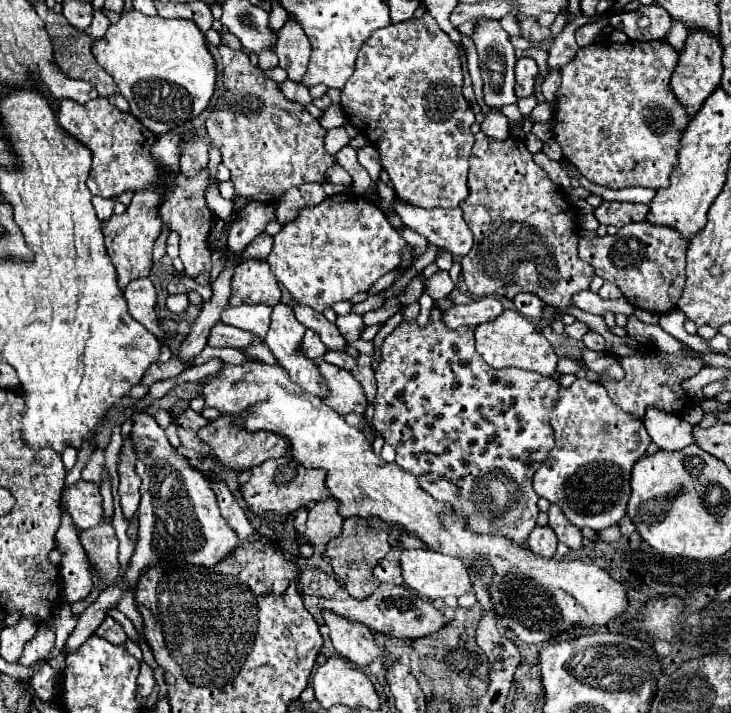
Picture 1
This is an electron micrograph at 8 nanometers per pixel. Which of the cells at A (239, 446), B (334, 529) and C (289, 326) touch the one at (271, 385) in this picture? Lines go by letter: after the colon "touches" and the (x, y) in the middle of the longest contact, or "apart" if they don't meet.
A: touches (258, 430)
B: touches (336, 506)
C: touches (295, 382)

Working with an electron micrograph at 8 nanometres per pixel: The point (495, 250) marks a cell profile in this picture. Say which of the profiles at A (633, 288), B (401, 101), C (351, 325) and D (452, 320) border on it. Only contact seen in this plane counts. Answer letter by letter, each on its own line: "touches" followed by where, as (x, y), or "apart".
A: touches (580, 256)
B: touches (467, 175)
C: apart
D: touches (482, 297)

